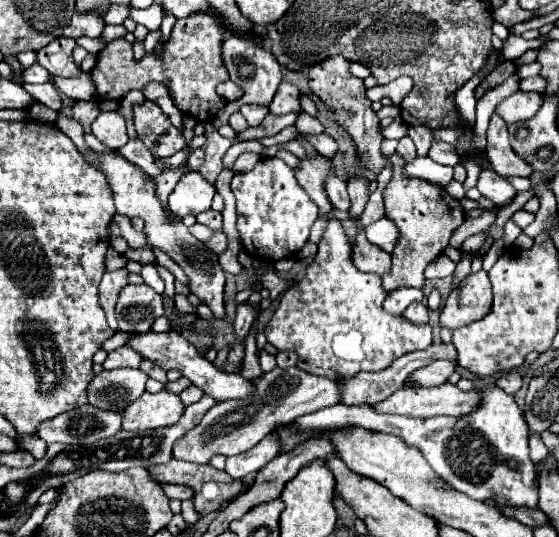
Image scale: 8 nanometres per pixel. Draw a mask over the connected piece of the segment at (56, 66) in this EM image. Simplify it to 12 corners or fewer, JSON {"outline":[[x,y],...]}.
{"outline":[[65,36],[35,52],[37,64],[55,76],[81,76]]}

